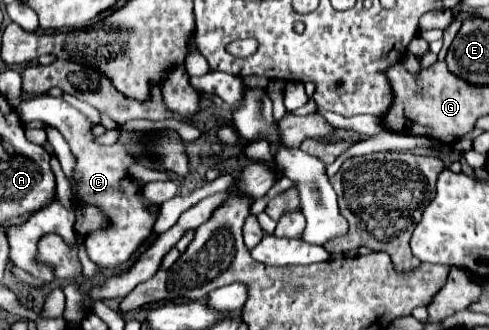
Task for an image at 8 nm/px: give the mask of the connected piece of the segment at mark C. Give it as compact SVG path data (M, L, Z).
M40 95L36 99L30 101L22 101L18 105L18 115L22 121L44 121L52 127L56 127L64 139L68 141L72 153L76 155L76 197L74 203L76 205L86 205L92 203L96 207L100 207L112 221L110 229L104 231L96 231L86 235L86 253L88 257L104 269L114 269L126 261L130 261L134 257L134 253L138 251L138 247L152 235L152 225L156 221L156 217L152 217L152 213L148 213L148 201L144 199L142 191L134 185L132 177L128 175L128 167L134 163L134 159L130 157L126 145L112 145L112 147L100 147L94 143L94 137L90 135L90 127L92 123L80 113L76 111L72 105L68 105L62 97L50 97L50 95Z

